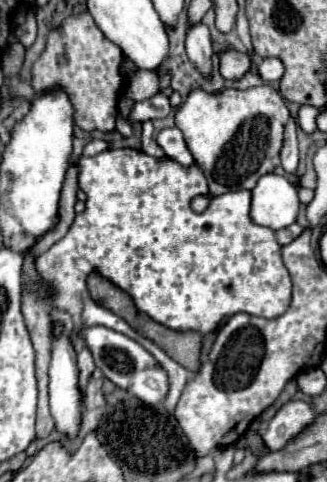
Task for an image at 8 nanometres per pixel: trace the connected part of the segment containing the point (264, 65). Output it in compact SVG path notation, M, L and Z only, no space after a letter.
M270 57L270 59L262 59L260 65L258 65L258 73L264 81L280 81L282 75L284 75L284 63L276 57Z

